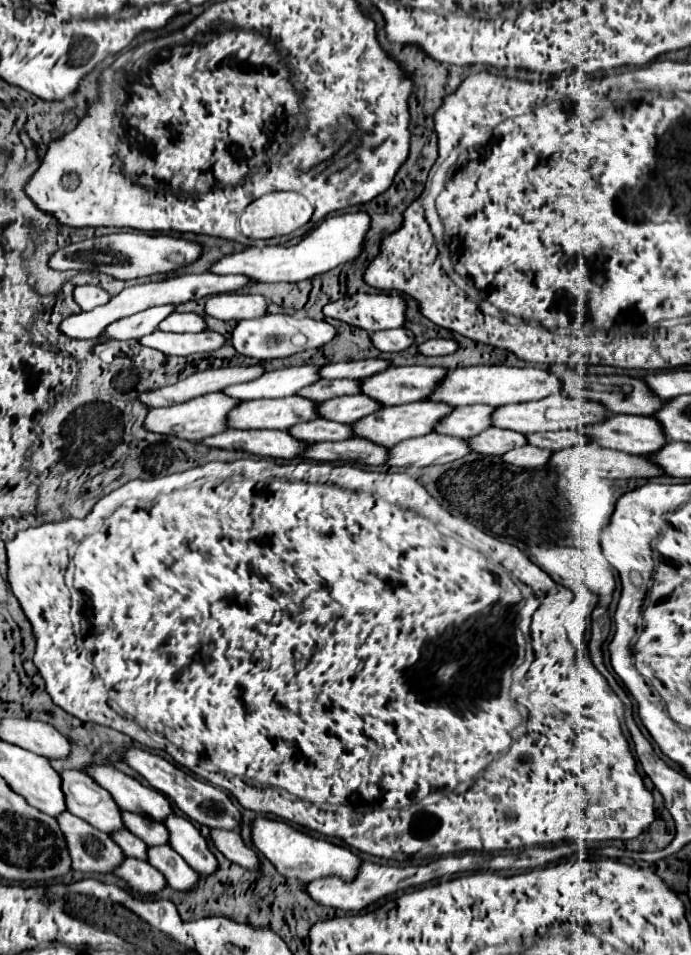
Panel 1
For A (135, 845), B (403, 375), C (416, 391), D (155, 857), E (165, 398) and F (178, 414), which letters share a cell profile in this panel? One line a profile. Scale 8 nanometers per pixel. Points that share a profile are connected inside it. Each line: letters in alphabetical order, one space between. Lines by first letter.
A
B C
D
E
F

